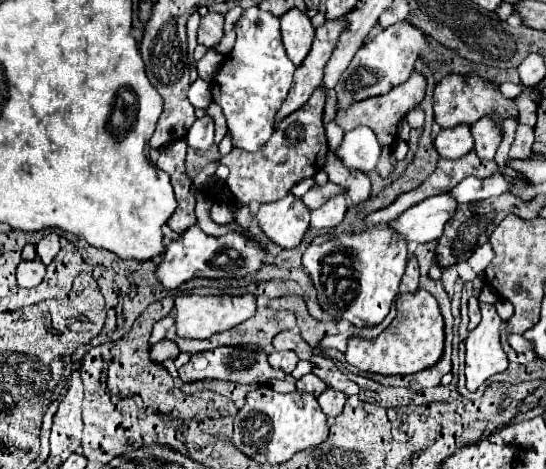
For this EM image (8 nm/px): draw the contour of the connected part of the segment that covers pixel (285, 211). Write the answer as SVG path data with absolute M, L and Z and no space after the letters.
M294 195L260 205L254 217L262 233L282 249L298 247L310 223L310 211Z

